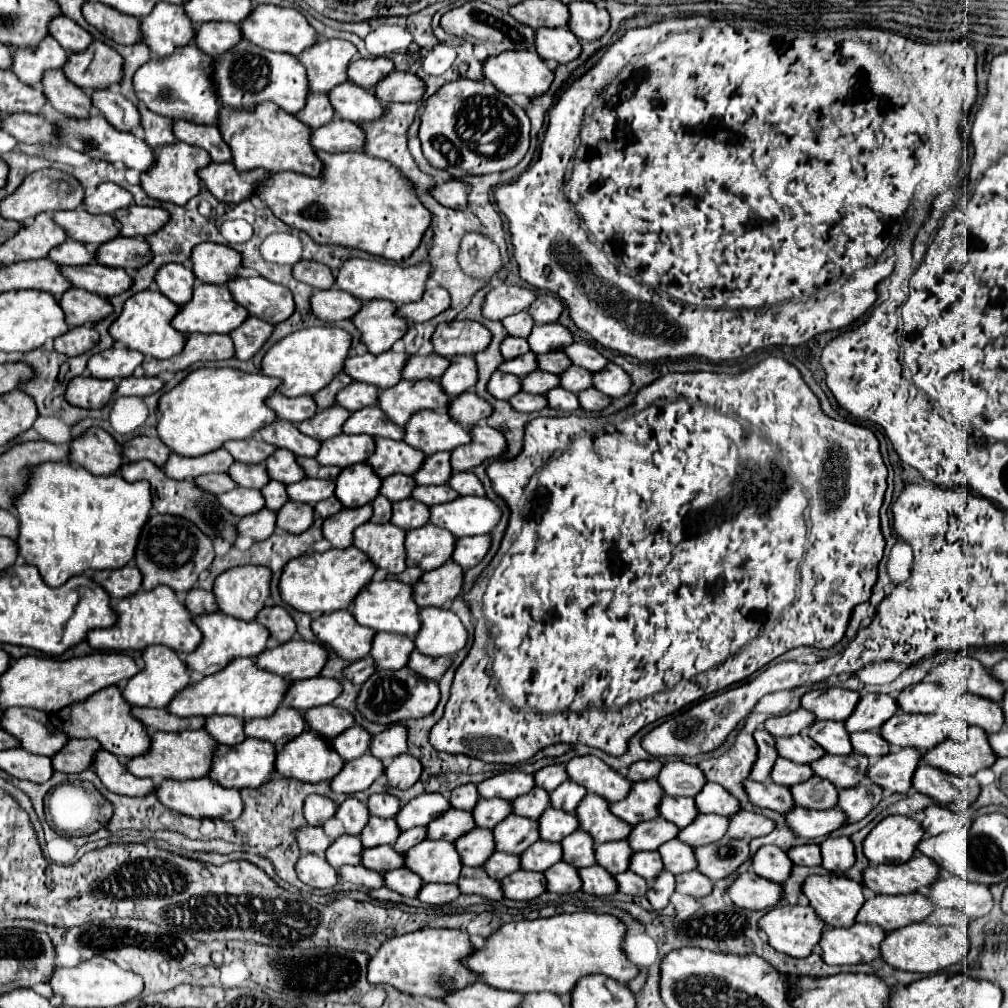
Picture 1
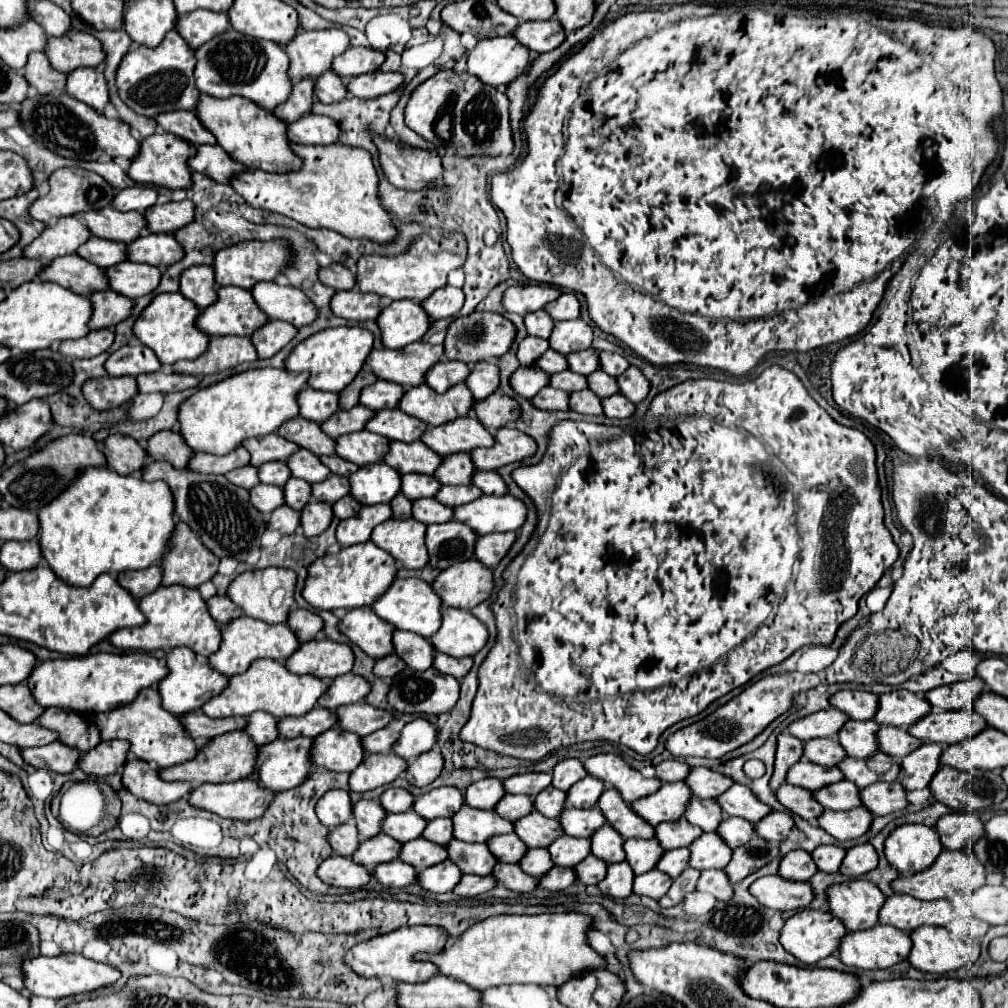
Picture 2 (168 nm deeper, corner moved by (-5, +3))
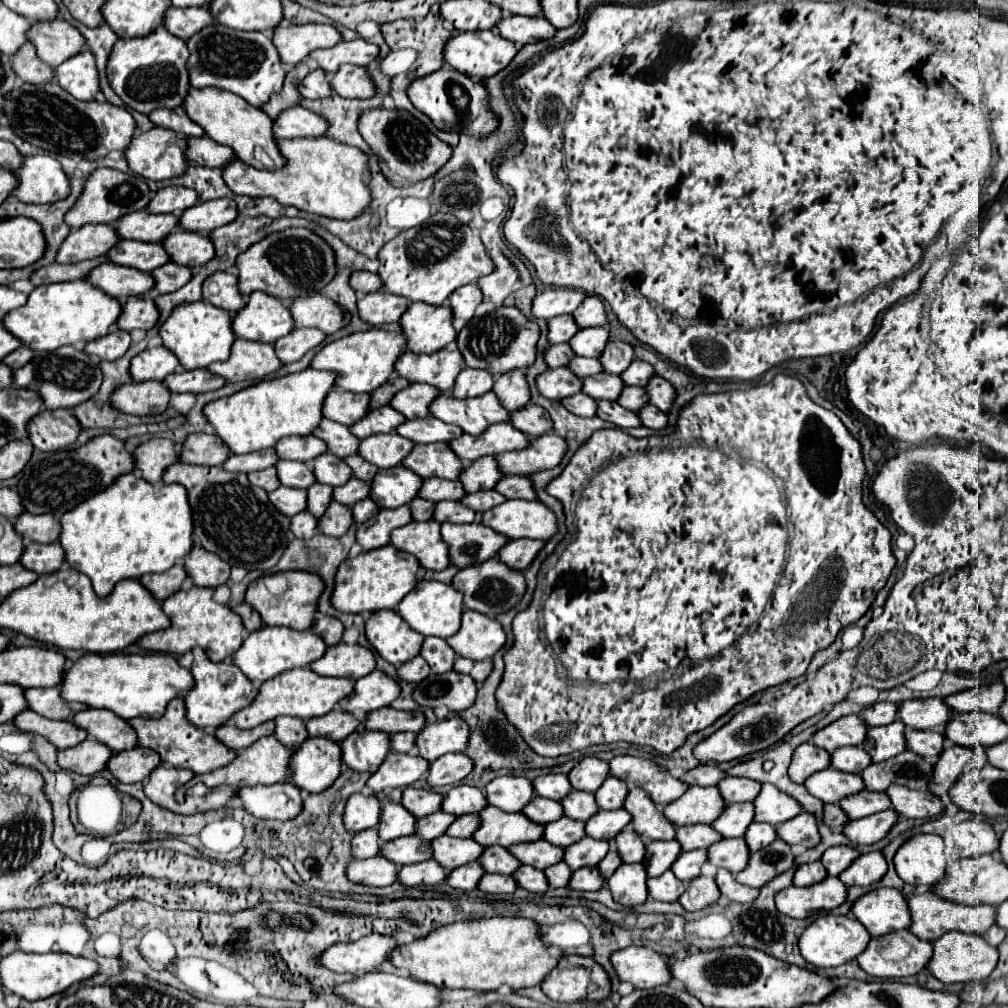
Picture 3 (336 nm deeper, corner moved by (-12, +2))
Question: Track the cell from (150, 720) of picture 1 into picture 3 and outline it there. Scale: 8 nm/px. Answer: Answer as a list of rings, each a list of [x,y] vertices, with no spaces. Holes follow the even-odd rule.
[[[263,722],[261,726],[253,728],[253,730],[241,730],[237,726],[231,726],[231,724],[225,724],[225,726],[219,726],[215,730],[215,738],[229,746],[231,750],[241,750],[245,746],[251,746],[255,740],[263,738],[263,736],[271,736],[273,734],[273,722]]]

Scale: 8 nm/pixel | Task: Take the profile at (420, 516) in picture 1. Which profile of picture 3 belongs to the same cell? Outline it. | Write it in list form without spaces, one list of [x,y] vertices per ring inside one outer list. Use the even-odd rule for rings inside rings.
[[[445,500],[445,502],[437,502],[435,504],[435,512],[433,518],[437,522],[453,522],[453,524],[471,524],[475,520],[475,512],[469,510],[467,506],[463,506],[461,502],[453,502],[453,500]]]

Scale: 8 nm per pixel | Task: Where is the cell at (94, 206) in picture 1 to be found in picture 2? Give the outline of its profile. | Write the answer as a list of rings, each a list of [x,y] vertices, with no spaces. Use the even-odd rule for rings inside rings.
[[[132,187],[124,189],[114,197],[114,207],[118,211],[148,211],[152,205],[156,205],[158,191],[154,187]]]

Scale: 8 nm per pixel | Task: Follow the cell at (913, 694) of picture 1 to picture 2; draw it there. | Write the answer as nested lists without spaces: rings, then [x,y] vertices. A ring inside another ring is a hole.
[[[974,677],[968,681],[958,681],[952,685],[936,687],[926,693],[926,699],[930,701],[930,705],[934,709],[954,711],[954,709],[962,709],[968,703],[974,703],[978,699],[978,695],[982,693],[982,689],[984,689],[982,681],[978,681],[978,677]]]

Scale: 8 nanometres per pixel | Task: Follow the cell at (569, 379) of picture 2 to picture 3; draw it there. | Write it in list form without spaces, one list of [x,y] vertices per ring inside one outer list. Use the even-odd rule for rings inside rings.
[[[605,372],[583,378],[583,392],[597,400],[617,400],[621,388],[623,388],[623,380],[619,376],[611,376]]]

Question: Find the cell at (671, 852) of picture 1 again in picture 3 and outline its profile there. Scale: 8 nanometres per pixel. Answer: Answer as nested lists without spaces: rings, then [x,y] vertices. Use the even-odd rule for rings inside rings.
[[[723,838],[709,846],[709,862],[717,868],[725,868],[731,874],[741,872],[749,860],[749,848],[743,838]]]

